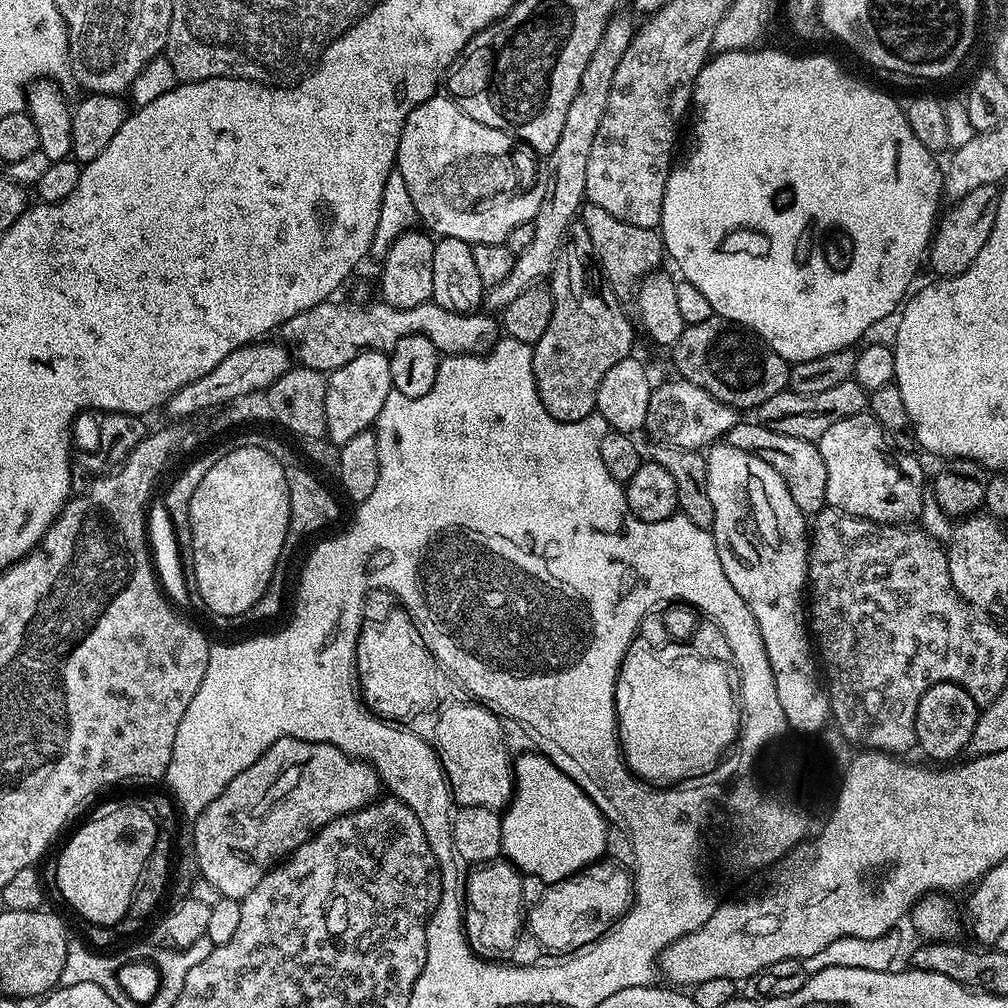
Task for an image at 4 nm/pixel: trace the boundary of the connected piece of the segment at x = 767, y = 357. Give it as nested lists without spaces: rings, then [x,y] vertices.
[[[713,315],[706,322],[690,324],[682,330],[682,338],[672,345],[670,349],[672,360],[681,377],[689,380],[694,386],[706,390],[718,402],[729,404],[737,410],[755,410],[766,398],[774,398],[774,394],[785,391],[788,388],[789,361],[783,360],[780,355],[768,344],[764,343],[759,336],[740,327],[739,324],[724,320],[721,316]]]

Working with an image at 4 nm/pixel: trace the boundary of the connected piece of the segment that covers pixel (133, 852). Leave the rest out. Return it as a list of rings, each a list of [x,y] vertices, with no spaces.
[[[120,804],[93,820],[88,820],[68,841],[56,860],[56,888],[60,896],[88,924],[101,926],[119,925],[120,919],[128,916],[130,894],[134,894],[134,882],[138,882],[138,874],[142,874],[142,866],[146,866],[146,858],[154,850],[157,838],[154,818],[148,809],[140,804]]]

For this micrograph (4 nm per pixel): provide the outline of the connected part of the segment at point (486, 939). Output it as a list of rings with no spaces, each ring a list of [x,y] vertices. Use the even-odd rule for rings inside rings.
[[[485,863],[488,872],[476,866],[464,880],[464,931],[468,933],[468,944],[483,960],[503,961],[507,957],[504,955],[515,946],[516,939],[522,936],[522,930],[516,926],[516,908],[526,908],[525,881],[519,871],[512,876],[517,870],[515,867],[508,872],[511,866],[494,868]]]

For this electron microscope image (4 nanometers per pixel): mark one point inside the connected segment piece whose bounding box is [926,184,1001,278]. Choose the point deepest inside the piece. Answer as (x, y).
(958, 235)

